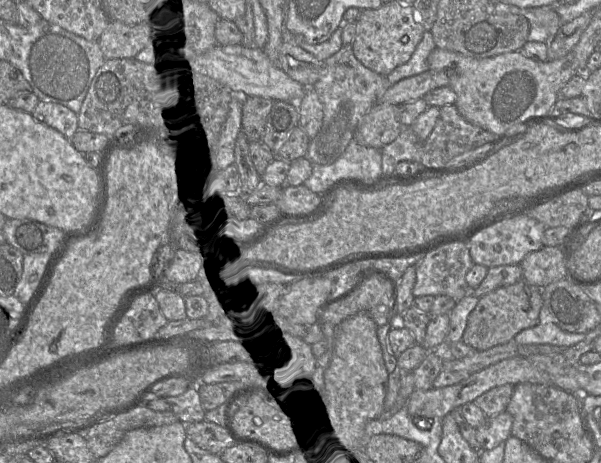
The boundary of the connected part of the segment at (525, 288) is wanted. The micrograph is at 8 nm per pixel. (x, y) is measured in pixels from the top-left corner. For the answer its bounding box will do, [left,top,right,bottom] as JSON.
[461,280,543,351]

